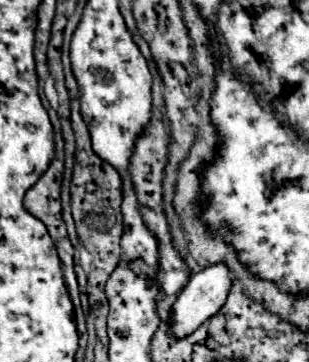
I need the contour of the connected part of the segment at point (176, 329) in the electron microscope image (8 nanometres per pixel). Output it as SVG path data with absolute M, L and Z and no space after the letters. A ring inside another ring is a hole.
M211 264L195 274L191 274L187 286L181 290L181 294L177 296L175 304L173 304L173 314L171 314L171 334L177 336L177 338L183 338L183 336L189 336L191 332L195 332L205 320L209 320L211 316L215 316L225 300L227 300L227 294L231 290L231 284L233 284L233 278L231 278L231 272L229 268L225 268L225 264Z

